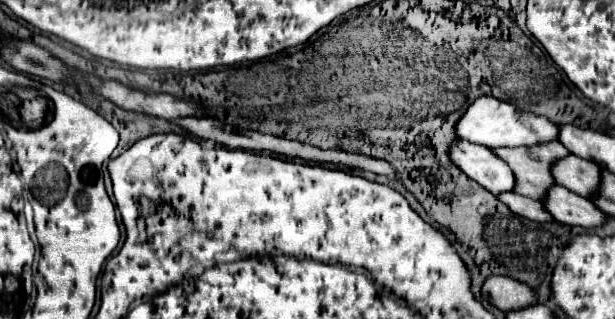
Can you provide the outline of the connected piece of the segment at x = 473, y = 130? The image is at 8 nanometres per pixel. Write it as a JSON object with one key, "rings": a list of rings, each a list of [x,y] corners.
{"rings":[[[479,96],[473,104],[469,104],[465,114],[455,124],[455,134],[459,138],[465,138],[469,142],[475,142],[487,148],[535,146],[541,142],[557,140],[557,132],[559,132],[557,126],[549,118],[527,112],[527,110],[517,110],[513,104],[493,96]]]}

